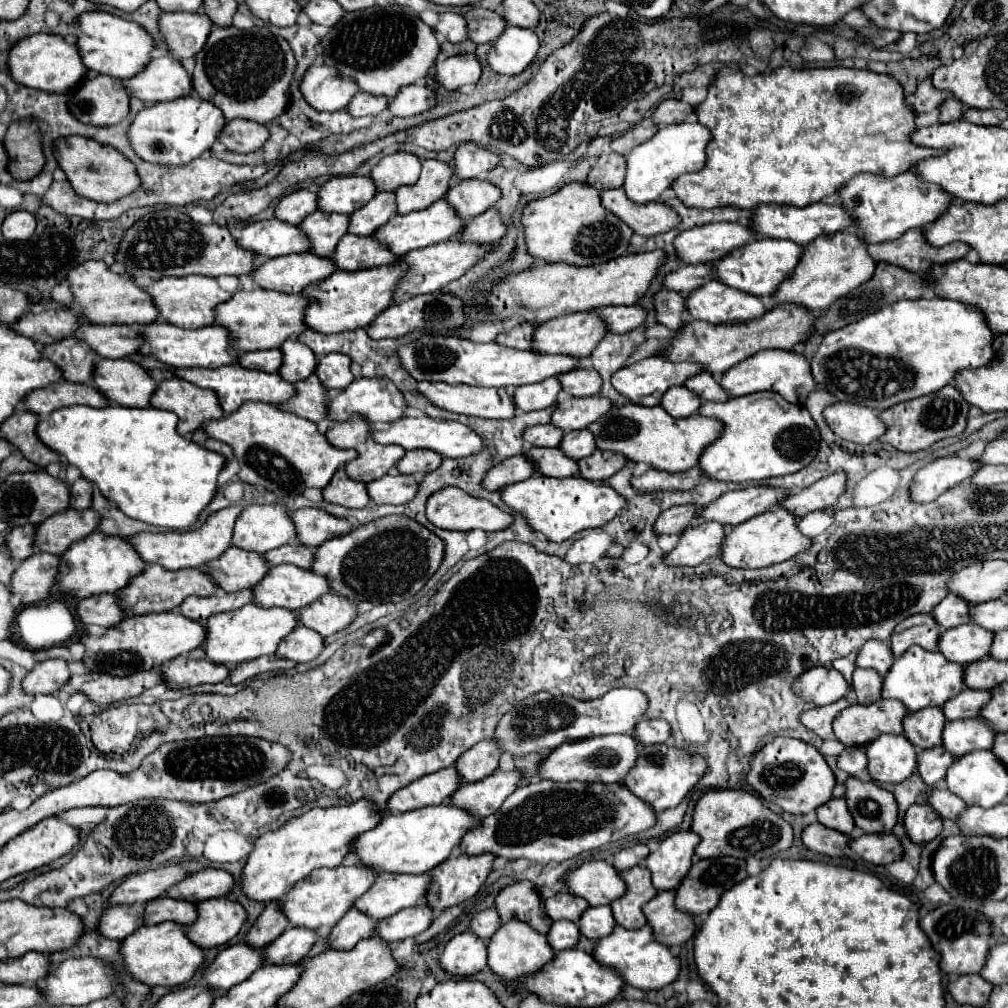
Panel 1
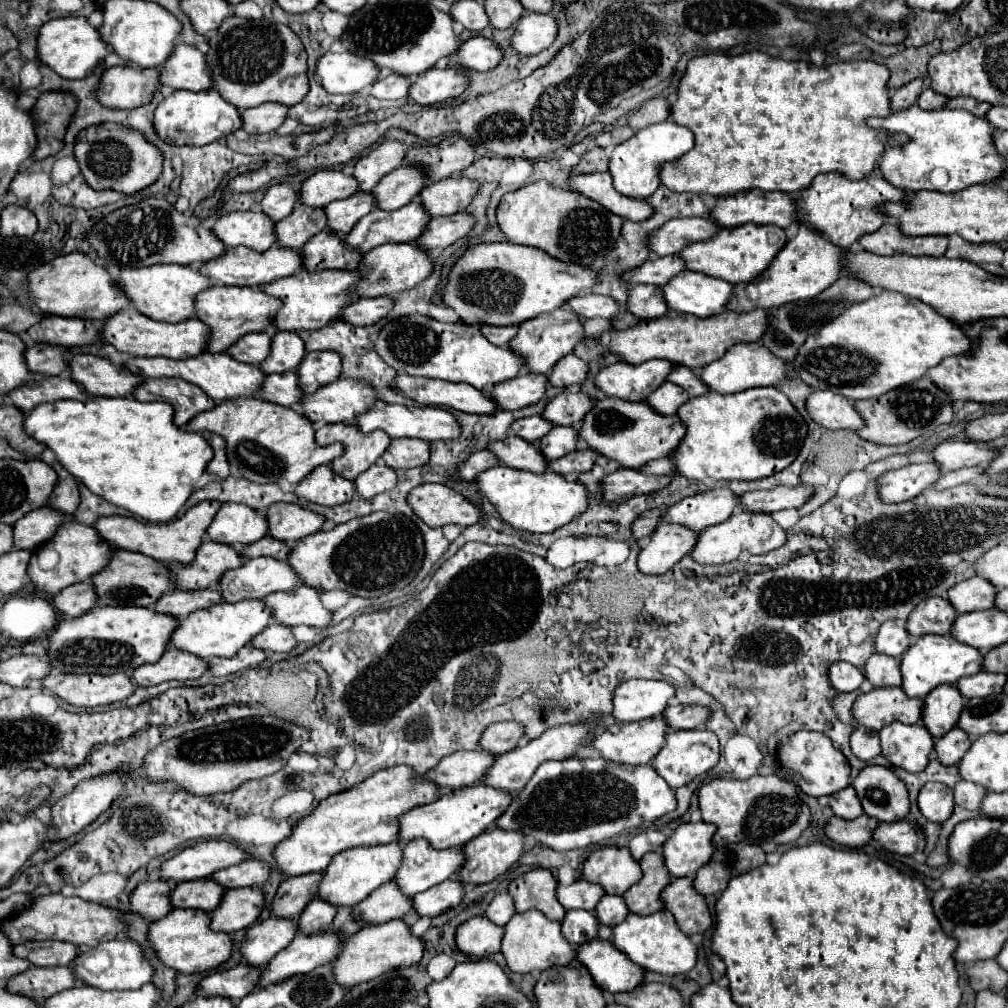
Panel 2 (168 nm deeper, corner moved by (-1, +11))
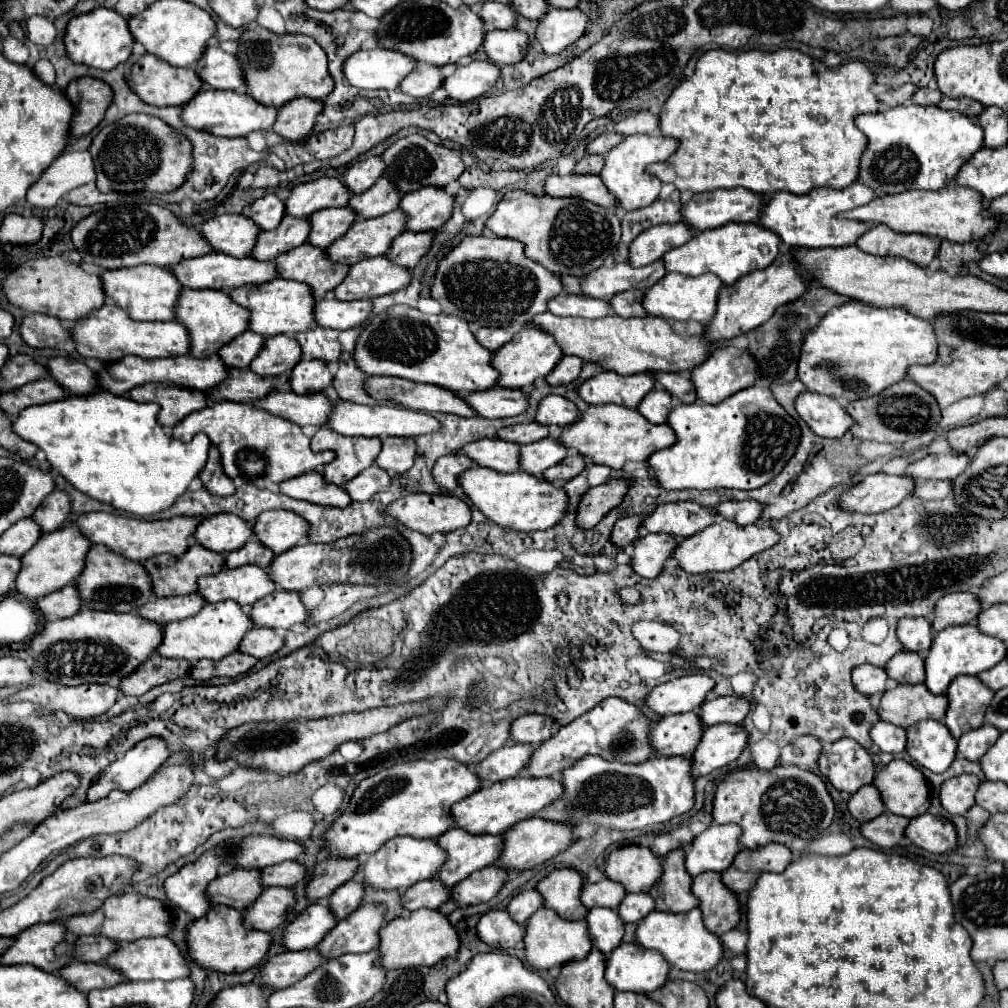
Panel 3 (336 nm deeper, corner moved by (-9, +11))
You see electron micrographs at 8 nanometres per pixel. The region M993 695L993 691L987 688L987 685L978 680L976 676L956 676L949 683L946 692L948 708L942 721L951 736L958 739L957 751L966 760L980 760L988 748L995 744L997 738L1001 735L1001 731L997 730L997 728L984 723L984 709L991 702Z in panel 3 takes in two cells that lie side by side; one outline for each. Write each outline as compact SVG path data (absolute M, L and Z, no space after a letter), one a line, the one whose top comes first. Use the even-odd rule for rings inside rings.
M956 676L947 688L948 708L942 720L951 736L959 739L968 730L983 726L984 709L993 695L976 676Z
M983 723L983 726L962 734L958 739L957 751L966 760L978 761L1000 735L1001 731L997 728Z

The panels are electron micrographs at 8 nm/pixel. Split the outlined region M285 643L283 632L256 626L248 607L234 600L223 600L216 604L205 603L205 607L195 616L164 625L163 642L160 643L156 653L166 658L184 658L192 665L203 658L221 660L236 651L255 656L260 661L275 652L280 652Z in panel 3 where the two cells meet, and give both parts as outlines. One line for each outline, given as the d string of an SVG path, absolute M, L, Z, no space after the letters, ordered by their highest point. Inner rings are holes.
M223 600L216 604L205 603L205 607L195 616L164 625L163 642L156 653L166 658L184 658L192 665L203 658L221 660L224 656L239 651L243 638L254 627L256 625L250 616L250 609L234 600Z
M256 626L247 632L239 646L239 651L255 656L260 661L272 656L275 652L280 652L285 643L286 639L283 632Z

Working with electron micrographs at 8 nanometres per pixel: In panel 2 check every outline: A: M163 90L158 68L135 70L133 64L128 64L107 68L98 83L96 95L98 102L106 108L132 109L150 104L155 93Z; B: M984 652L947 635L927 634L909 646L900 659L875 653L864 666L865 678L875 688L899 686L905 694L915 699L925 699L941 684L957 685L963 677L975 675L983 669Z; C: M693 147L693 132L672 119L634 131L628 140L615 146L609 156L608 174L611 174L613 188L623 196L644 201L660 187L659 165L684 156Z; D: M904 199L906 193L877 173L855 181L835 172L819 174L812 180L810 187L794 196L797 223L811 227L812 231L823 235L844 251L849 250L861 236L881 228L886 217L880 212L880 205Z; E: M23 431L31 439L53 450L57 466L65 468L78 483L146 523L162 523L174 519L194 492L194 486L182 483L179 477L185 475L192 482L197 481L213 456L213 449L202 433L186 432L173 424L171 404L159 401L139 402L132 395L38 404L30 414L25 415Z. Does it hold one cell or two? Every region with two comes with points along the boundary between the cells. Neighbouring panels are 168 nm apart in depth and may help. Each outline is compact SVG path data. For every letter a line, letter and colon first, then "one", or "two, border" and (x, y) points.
A: one
B: two, border (900, 659), (900, 673), (900, 686)
C: one
D: one
E: one

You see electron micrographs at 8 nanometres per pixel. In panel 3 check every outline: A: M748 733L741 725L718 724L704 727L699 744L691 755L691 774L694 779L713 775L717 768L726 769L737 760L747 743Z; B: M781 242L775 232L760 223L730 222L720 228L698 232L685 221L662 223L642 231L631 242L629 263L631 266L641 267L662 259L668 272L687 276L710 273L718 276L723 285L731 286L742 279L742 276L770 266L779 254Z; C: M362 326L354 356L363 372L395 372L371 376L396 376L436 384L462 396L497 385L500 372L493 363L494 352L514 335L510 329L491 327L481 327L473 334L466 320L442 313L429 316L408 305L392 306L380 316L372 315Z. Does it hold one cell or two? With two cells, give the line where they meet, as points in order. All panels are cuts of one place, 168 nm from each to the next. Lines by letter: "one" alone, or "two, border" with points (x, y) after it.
A: one
B: two, border (695, 232), (681, 245), (669, 249), (662, 256), (662, 259)
C: two, border (474, 334), (483, 345), (493, 353)

